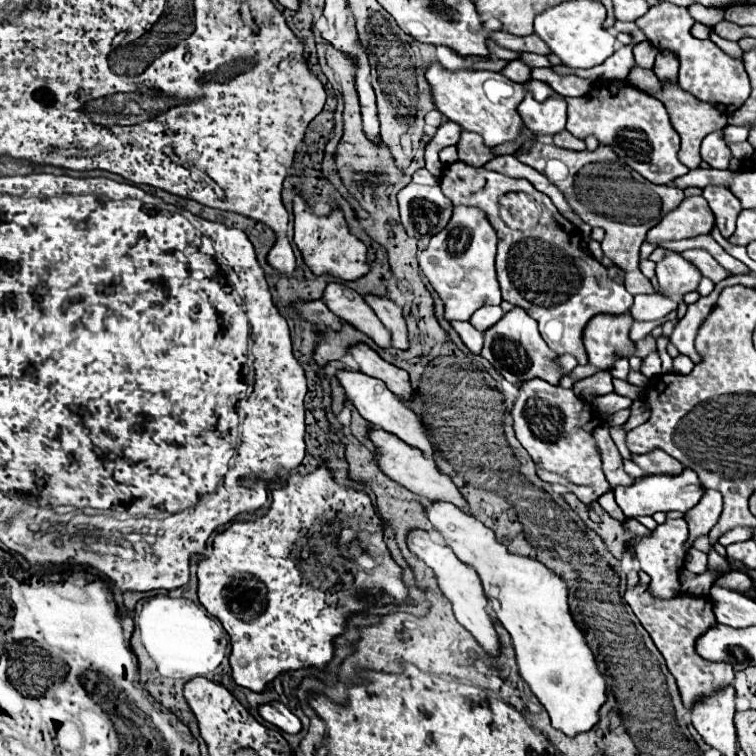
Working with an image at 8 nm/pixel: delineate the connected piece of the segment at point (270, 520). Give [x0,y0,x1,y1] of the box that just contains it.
[198,467,415,691]

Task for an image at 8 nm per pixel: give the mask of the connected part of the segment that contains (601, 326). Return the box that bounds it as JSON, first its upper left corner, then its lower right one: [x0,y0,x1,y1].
[584,311,636,369]

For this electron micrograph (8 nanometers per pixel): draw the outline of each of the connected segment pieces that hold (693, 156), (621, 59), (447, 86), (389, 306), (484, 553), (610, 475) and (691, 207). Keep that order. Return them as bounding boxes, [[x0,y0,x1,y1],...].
[[654,83,726,167],[550,47,634,81],[426,65,552,147],[364,293,408,349],[424,501,606,737],[594,423,635,488],[646,195,714,245]]

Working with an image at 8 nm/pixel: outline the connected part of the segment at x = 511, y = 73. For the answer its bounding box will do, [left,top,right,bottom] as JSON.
[502,59,530,81]

